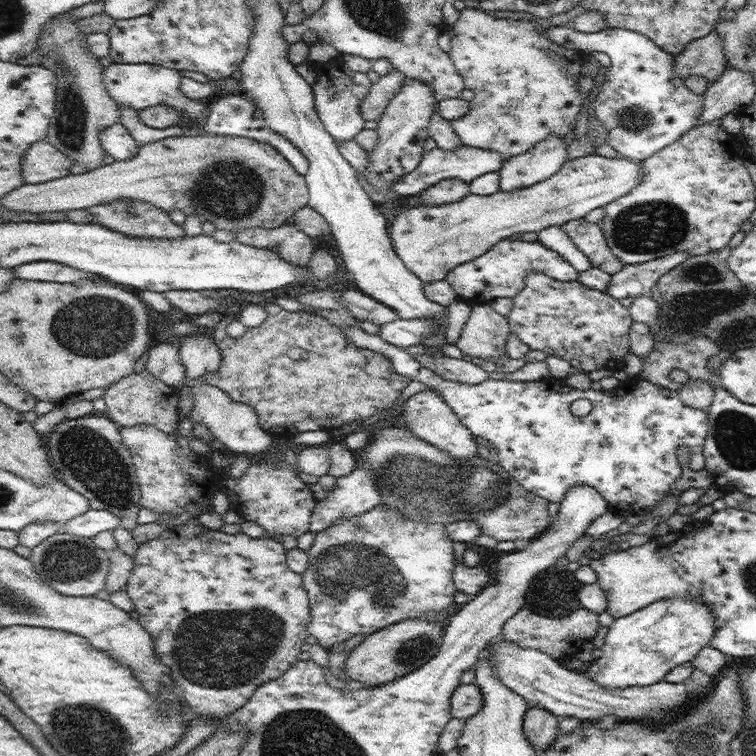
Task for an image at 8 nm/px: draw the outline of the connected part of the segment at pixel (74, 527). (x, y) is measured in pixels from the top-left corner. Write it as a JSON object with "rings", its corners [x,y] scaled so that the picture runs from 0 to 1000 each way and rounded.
{"rings":[[[120,675],[110,683],[102,683],[99,688],[86,693],[86,706],[99,706],[99,709],[112,709],[112,712],[126,712],[128,706],[139,701],[155,701],[163,696],[163,688],[144,677],[144,675]]]}

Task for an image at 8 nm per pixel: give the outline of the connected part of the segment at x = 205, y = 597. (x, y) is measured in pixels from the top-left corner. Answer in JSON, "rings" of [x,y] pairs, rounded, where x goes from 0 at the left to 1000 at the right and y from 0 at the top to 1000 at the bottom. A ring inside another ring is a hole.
{"rings":[[[247,688],[247,693],[237,693],[234,698],[218,701],[216,706],[210,706],[205,714],[197,714],[192,720],[187,720],[181,735],[179,735],[179,759],[171,767],[168,775],[168,786],[173,791],[173,796],[179,799],[179,807],[184,812],[184,823],[192,828],[192,833],[200,839],[200,844],[205,847],[205,865],[210,868],[213,878],[218,878],[224,884],[224,894],[229,897],[229,915],[242,926],[245,937],[255,939],[255,947],[290,947],[298,950],[300,944],[316,939],[324,934],[324,929],[335,921],[335,915],[356,902],[364,899],[369,894],[374,894],[377,886],[382,886],[393,873],[396,865],[396,854],[403,852],[406,839],[406,825],[411,817],[409,810],[409,786],[401,778],[401,762],[388,757],[380,746],[380,728],[374,728],[374,722],[358,712],[329,712],[327,706],[295,706],[290,701],[276,701],[269,698],[261,688],[253,690]]]}

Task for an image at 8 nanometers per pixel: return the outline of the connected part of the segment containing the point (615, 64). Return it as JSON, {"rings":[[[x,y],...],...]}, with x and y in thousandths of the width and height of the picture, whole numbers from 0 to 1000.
{"rings":[[[737,32],[734,37],[726,37],[724,42],[726,53],[731,53],[739,61],[747,61],[753,66],[763,66],[763,69],[798,69],[806,74],[806,93],[803,101],[790,119],[784,124],[784,153],[800,167],[803,172],[803,183],[800,188],[806,190],[806,196],[811,196],[816,201],[816,206],[835,212],[835,214],[856,214],[858,206],[864,206],[866,201],[874,201],[882,190],[893,188],[898,180],[906,180],[914,169],[919,169],[919,161],[930,146],[930,127],[922,127],[919,122],[914,122],[906,108],[893,98],[890,85],[893,85],[893,74],[880,69],[877,63],[866,61],[856,48],[848,48],[845,42],[835,42],[827,37],[798,37],[795,42],[782,42],[782,45],[771,45],[763,42],[755,32]]]}

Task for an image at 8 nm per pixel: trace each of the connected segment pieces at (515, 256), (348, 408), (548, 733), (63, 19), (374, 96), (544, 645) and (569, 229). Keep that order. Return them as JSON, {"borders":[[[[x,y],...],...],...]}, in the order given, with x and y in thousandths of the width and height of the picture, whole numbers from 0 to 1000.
{"borders":[[[[671,315],[660,317],[652,328],[647,328],[647,333],[642,333],[631,344],[602,352],[597,360],[591,360],[589,370],[597,376],[597,381],[607,392],[604,394],[607,399],[612,397],[620,405],[639,405],[639,402],[649,402],[655,394],[679,397],[694,381],[694,365],[702,360],[718,362],[742,373],[766,370],[758,352],[750,349],[750,344],[745,344],[737,333],[721,328],[716,320],[689,320],[689,317],[673,320]]],[[[361,397],[348,405],[353,410],[351,426],[340,434],[327,434],[316,447],[306,447],[298,439],[308,418],[295,418],[276,437],[292,466],[292,487],[261,503],[287,511],[308,532],[332,537],[340,545],[343,563],[361,579],[377,582],[396,571],[448,566],[520,542],[530,516],[544,503],[528,497],[512,471],[472,460],[448,431],[425,415],[414,418],[406,410],[380,413]]],[[[697,934],[700,939],[694,942],[692,950],[692,974],[700,981],[702,989],[708,989],[708,995],[718,995],[724,992],[731,979],[739,971],[739,950],[731,947],[729,942],[724,942],[721,937],[710,937],[710,934]]],[[[89,16],[73,21],[65,32],[60,32],[62,45],[54,50],[54,63],[49,69],[57,77],[54,87],[62,87],[78,98],[78,130],[75,130],[75,151],[67,159],[65,190],[78,196],[78,201],[89,204],[99,217],[110,217],[118,228],[142,220],[147,212],[134,190],[134,177],[157,164],[163,156],[163,146],[157,135],[147,127],[139,111],[139,90],[131,87],[131,77],[120,69],[115,58],[115,45],[104,37],[107,26],[94,24]]],[[[522,93],[509,98],[509,101],[501,101],[501,106],[491,114],[488,124],[483,127],[483,132],[475,140],[480,159],[483,161],[501,161],[515,132],[528,122],[528,116],[533,116],[536,106],[538,103],[530,95],[522,95]]],[[[766,804],[761,810],[755,810],[747,817],[721,817],[713,812],[705,812],[700,807],[687,807],[681,815],[676,815],[665,831],[663,831],[663,847],[665,849],[679,849],[687,852],[687,857],[710,857],[721,865],[726,865],[729,870],[739,873],[739,870],[755,870],[761,868],[771,852],[782,849],[790,841],[792,833],[792,812],[779,810],[774,804]]],[[[763,288],[763,291],[747,294],[742,302],[761,320],[761,325],[771,333],[771,339],[776,339],[784,354],[792,354],[803,360],[806,365],[811,365],[813,360],[824,354],[824,349],[808,336],[792,296],[779,296],[774,288]]]]}

